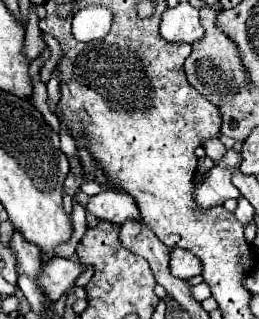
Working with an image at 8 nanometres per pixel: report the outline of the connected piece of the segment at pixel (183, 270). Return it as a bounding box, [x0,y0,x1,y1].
[170,249,202,279]

